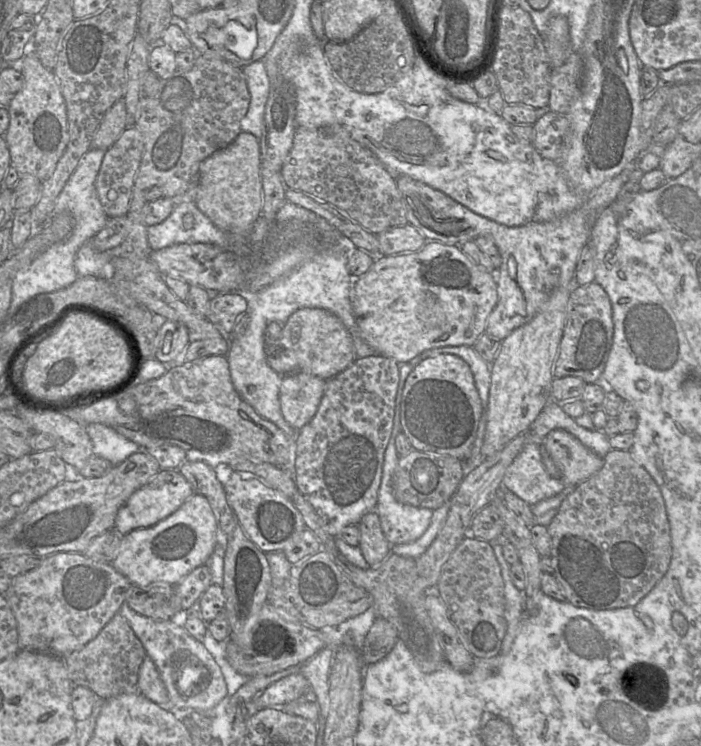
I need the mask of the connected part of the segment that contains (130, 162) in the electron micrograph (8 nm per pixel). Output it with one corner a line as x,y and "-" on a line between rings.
129,125
125,128
116,142
106,150
95,186
97,196
108,217
123,216
128,213
134,181
143,151
143,135
135,125

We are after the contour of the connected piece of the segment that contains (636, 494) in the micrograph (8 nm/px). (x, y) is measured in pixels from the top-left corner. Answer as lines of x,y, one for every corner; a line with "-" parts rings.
611,449
603,457
602,468
589,479
577,485
573,491
562,501
557,514
547,526
551,537
551,560
554,568
554,577
566,598
566,602
574,606
595,610
621,609
636,606
664,578
672,560
672,536
666,505
659,486
632,456
630,450

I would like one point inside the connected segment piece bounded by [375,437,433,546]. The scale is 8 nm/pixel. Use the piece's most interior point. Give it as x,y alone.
401,523

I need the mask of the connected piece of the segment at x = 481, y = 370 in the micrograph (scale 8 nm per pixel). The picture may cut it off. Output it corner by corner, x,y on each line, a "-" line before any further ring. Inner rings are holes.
447,346
426,350
405,362
410,364
419,363
423,358
433,357
440,354
453,354
462,358
471,368
474,376
475,385
479,393
483,409
488,405
489,389
491,386
490,365
482,359
471,346

